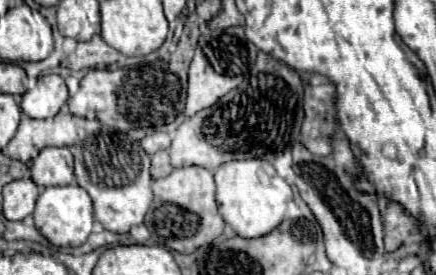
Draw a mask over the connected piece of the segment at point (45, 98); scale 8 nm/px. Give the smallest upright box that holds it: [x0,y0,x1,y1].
[21,74,69,118]

